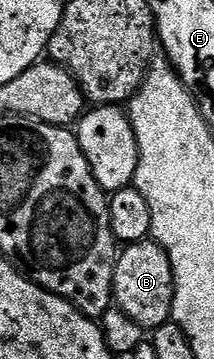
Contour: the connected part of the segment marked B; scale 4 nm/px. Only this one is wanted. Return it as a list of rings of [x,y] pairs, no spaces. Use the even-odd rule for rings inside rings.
[[[152,238],[120,248],[113,278],[113,302],[139,326],[151,333],[173,318],[173,266],[169,252]]]

